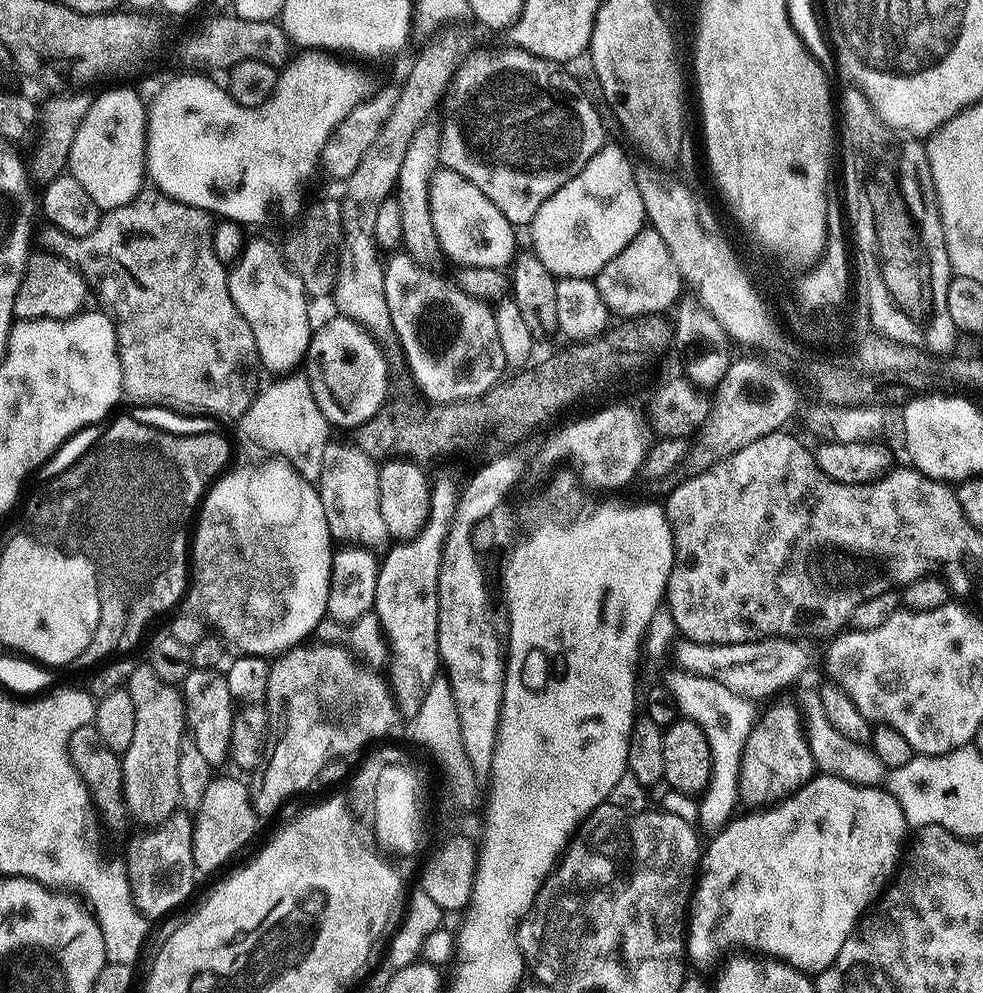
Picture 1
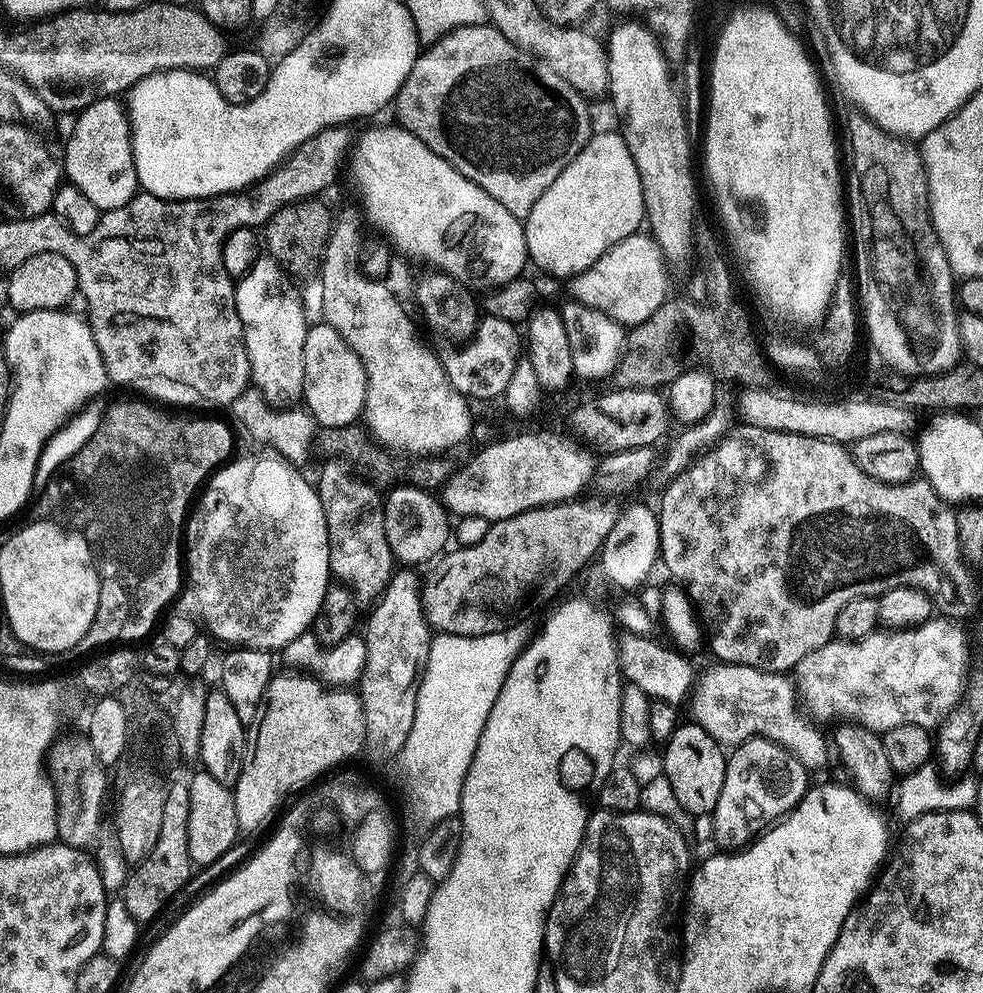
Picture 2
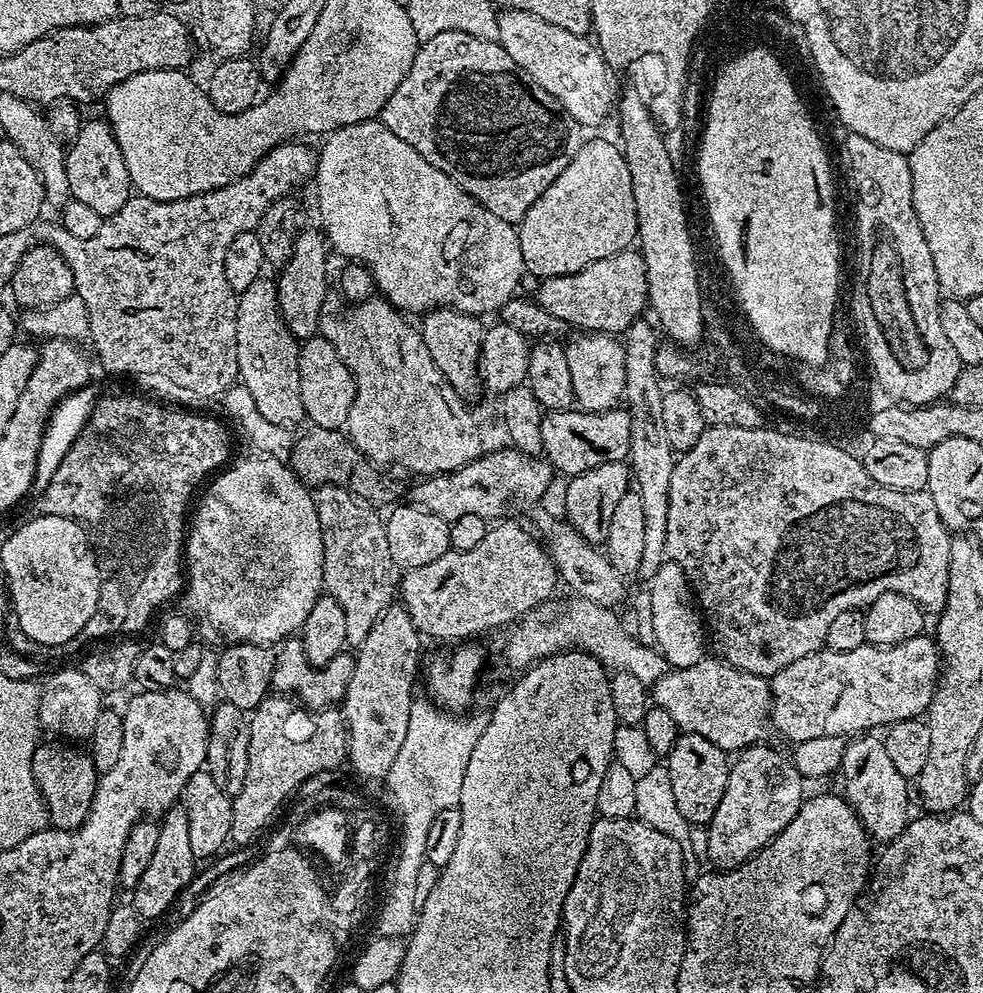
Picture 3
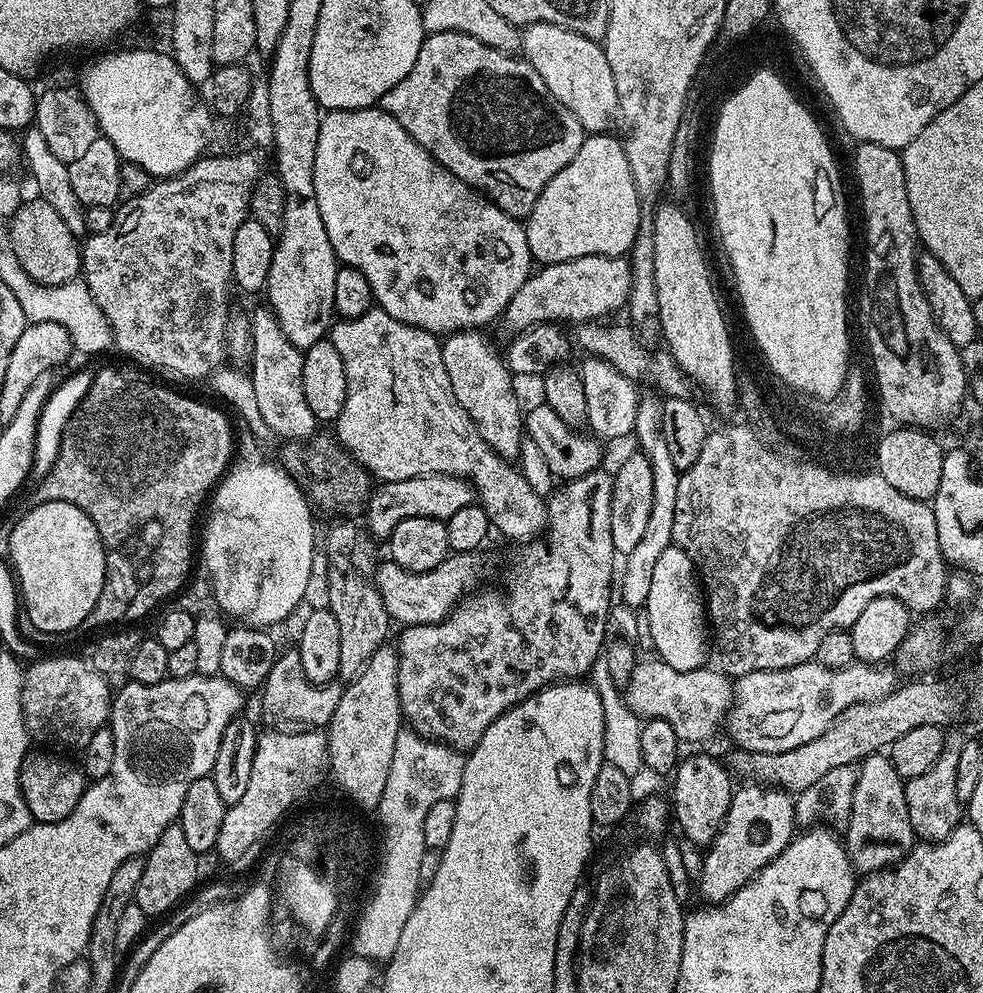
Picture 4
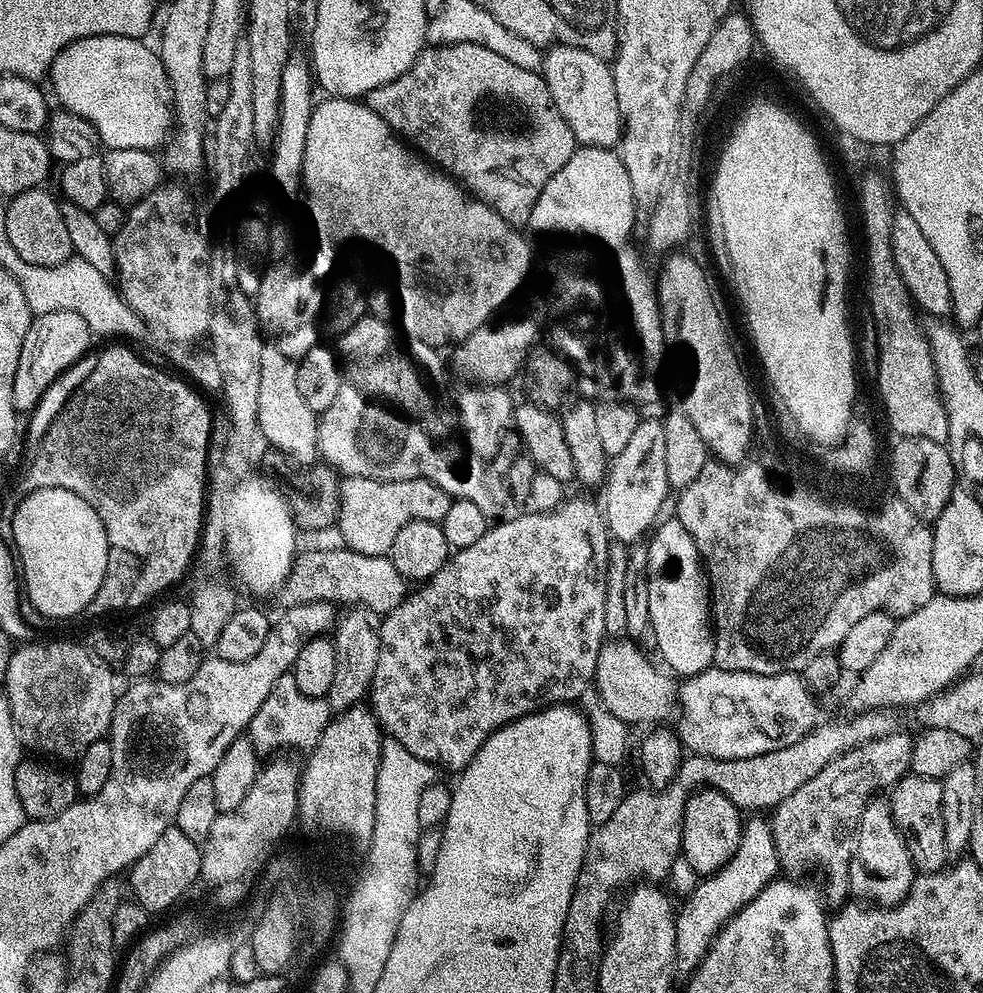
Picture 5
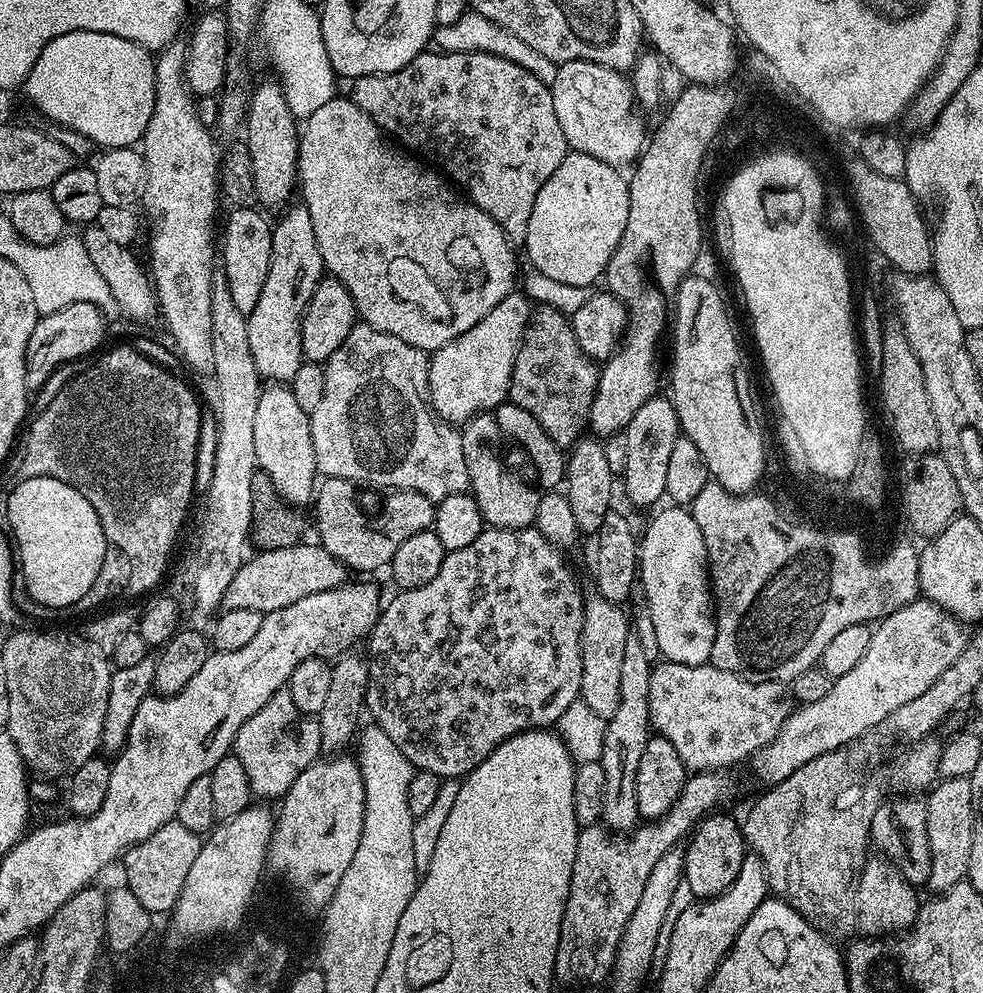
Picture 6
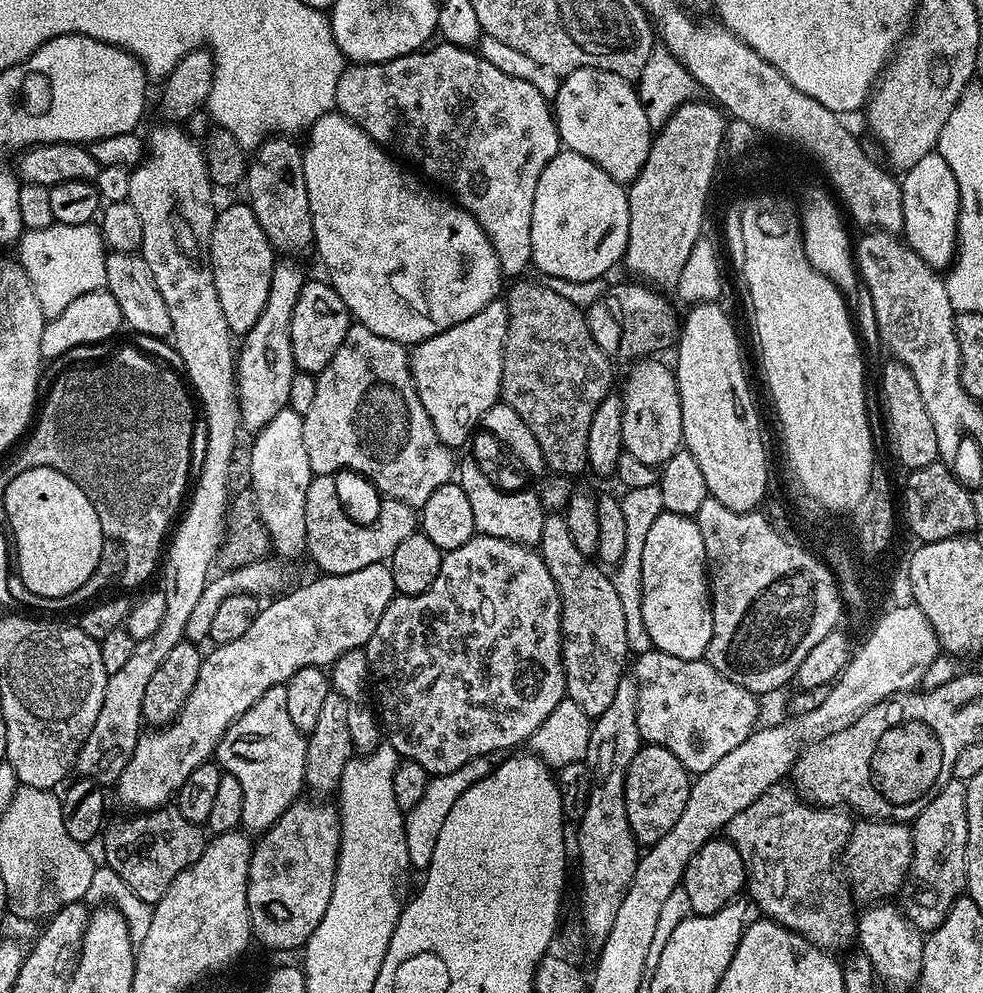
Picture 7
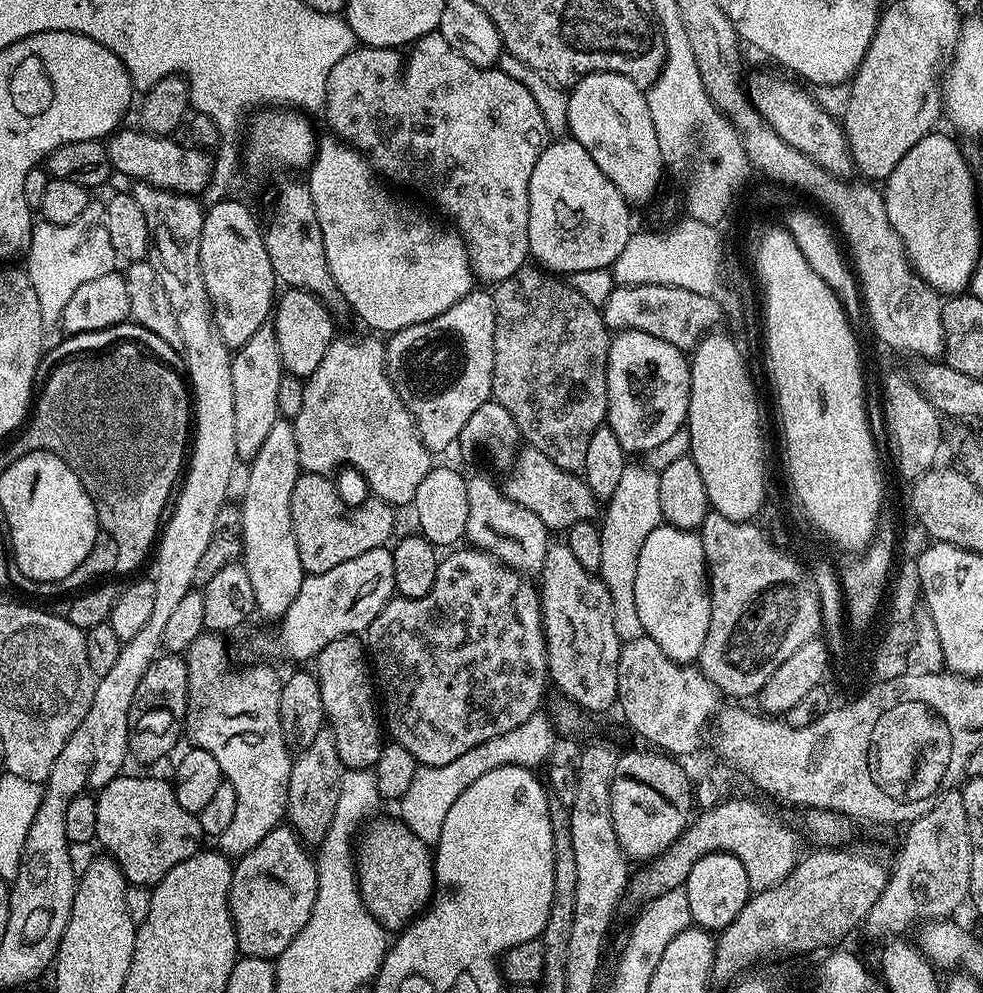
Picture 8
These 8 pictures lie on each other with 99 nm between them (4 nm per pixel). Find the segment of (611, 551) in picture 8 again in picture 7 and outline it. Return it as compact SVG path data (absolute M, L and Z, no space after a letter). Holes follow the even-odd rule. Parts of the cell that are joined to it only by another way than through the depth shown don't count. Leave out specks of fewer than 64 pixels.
M659 485L640 486L626 493L619 501L626 522L624 554L615 566L612 574L612 585L621 599L623 614L626 619L626 640L629 653L640 655L653 649L652 639L646 631L642 620L642 553L646 542L647 531L654 524L654 519L663 511L662 496Z

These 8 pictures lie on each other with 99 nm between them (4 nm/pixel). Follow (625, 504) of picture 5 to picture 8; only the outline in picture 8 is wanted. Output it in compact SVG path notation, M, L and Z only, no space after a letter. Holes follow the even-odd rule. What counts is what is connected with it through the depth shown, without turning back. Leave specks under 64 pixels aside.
M620 330L611 337L608 346L608 415L606 417L607 427L614 430L614 434L618 434L618 442L624 447L625 453L643 454L645 452L653 452L658 446L662 446L662 442L666 442L668 438L673 437L679 428L685 427L688 419L688 403L690 402L690 364L686 359L685 353L681 349L675 348L668 342L662 342L660 338L654 338L652 334L639 332L638 330Z

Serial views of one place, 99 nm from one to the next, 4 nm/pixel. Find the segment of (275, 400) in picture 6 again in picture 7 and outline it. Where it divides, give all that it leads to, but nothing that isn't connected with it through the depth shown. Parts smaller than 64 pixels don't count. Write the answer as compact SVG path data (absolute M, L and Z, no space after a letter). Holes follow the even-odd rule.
M286 407L262 431L255 433L252 453L248 456L248 472L252 475L250 491L256 499L256 514L266 526L272 540L271 551L280 556L301 556L306 552L306 486L312 481L310 457L302 442L304 418Z

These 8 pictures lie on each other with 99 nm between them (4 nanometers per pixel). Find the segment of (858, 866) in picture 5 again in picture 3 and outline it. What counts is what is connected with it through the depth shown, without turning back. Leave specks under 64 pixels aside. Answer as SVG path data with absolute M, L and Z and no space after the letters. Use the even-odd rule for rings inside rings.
M863 735L859 745L849 743L845 747L840 767L840 774L844 776L842 792L848 804L855 809L864 831L873 841L880 840L879 843L885 844L896 840L909 822L909 781L895 769L891 757L887 756L883 739L872 736L875 735Z

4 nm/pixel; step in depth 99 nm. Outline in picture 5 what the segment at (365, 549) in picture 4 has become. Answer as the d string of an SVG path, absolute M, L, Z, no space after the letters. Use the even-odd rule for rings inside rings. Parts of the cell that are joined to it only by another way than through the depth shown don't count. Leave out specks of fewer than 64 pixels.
M352 606L348 612L339 617L334 629L334 643L336 646L336 664L334 669L334 683L330 685L327 694L328 707L337 713L347 708L357 707L360 700L369 695L372 690L374 670L378 667L378 646L380 645L381 617L363 606Z

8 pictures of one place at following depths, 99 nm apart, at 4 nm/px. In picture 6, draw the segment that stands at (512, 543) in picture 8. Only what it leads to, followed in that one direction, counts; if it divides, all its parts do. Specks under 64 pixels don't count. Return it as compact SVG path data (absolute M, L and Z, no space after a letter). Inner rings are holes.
M480 412L461 428L462 454L466 457L466 474L471 496L478 502L485 525L493 528L530 528L536 523L539 491L535 492L524 480L504 469L504 464L492 453L488 440L500 436L500 427L492 412Z

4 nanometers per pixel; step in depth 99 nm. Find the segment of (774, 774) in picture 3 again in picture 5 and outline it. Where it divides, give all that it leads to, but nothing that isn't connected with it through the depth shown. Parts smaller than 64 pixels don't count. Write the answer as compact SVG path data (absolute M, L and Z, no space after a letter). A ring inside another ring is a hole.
M752 814L743 821L744 829L738 842L738 850L714 874L703 877L688 896L683 897L676 914L676 967L677 973L691 974L699 968L708 948L724 929L730 917L738 914L762 894L767 884L777 879L781 871L778 850L774 846L771 823L760 814Z

